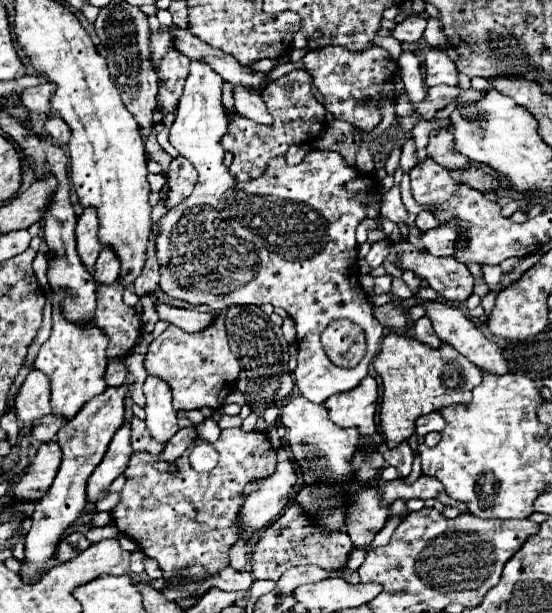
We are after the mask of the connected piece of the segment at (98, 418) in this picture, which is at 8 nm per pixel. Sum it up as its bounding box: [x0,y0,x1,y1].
[20,386,126,584]

